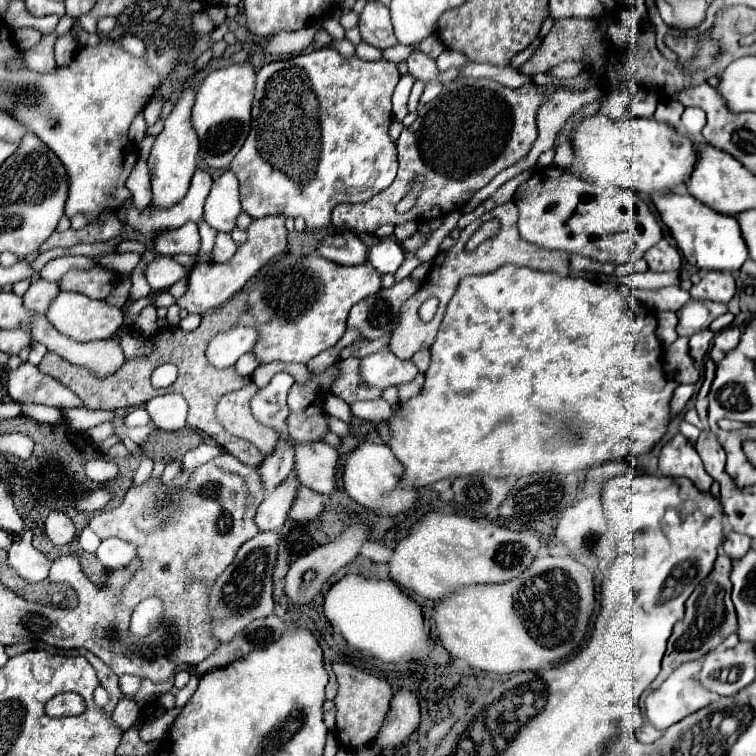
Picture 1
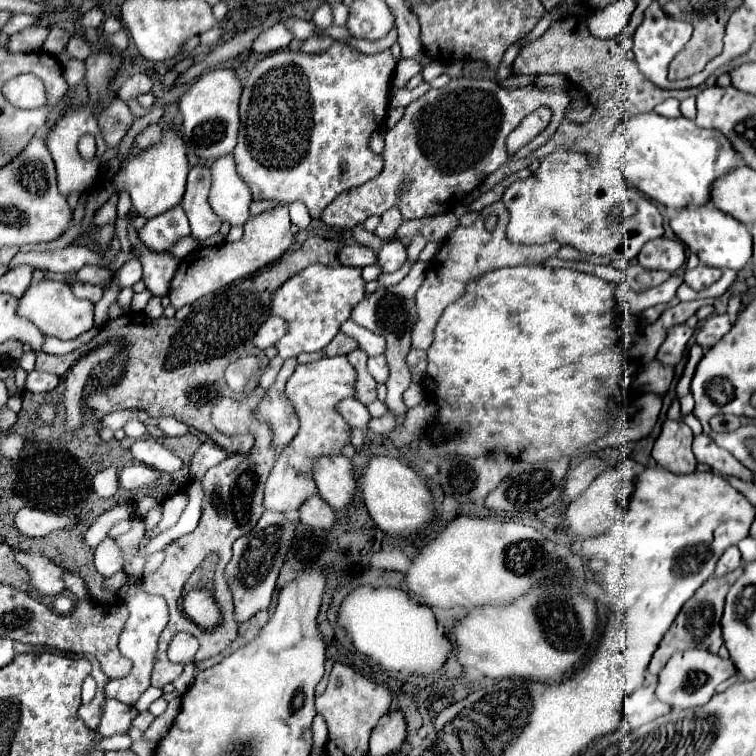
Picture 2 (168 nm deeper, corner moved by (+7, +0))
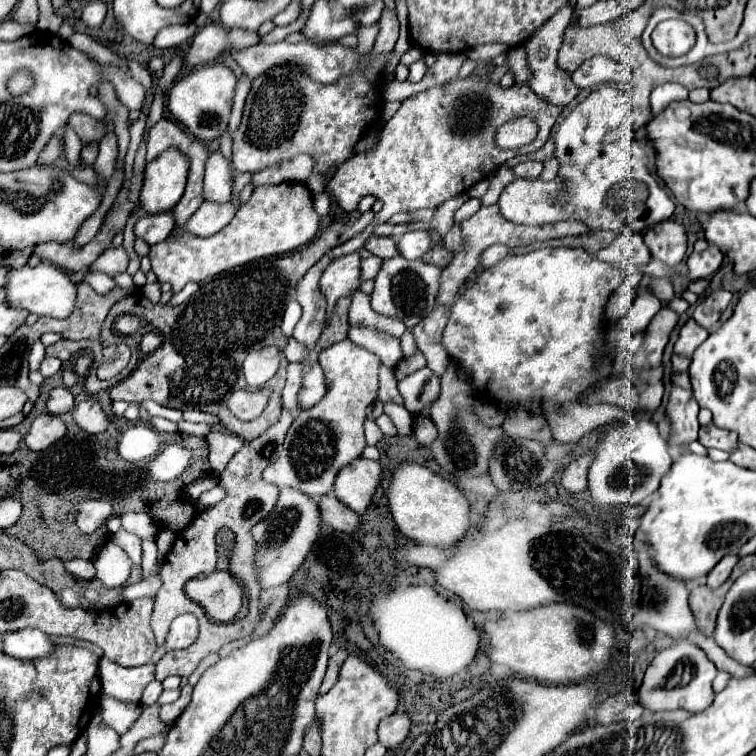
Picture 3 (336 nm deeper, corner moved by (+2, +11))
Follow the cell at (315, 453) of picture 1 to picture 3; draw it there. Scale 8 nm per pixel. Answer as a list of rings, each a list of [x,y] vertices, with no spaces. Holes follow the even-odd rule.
[[[356,458],[352,464],[340,470],[334,484],[334,494],[356,514],[364,514],[376,494],[380,480],[382,480],[380,462]]]

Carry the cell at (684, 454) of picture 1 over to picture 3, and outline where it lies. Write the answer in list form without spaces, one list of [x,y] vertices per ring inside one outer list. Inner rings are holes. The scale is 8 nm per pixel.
[[[672,388],[666,412],[672,418],[670,444],[690,444],[698,440],[698,404],[692,396],[692,390]]]

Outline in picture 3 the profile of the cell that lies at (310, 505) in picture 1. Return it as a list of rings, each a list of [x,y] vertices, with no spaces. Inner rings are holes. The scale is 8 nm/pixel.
[[[334,494],[322,496],[318,500],[318,504],[320,504],[322,522],[332,526],[334,530],[352,534],[360,526],[360,516],[356,512],[352,512],[348,506],[342,506],[342,502]]]

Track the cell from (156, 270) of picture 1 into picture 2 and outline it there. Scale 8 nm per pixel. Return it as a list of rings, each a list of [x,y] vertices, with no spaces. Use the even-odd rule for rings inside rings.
[[[131,259],[117,273],[117,279],[119,279],[119,283],[123,287],[133,287],[137,281],[141,281],[141,277],[143,275],[141,275],[141,263],[139,263],[139,259]]]

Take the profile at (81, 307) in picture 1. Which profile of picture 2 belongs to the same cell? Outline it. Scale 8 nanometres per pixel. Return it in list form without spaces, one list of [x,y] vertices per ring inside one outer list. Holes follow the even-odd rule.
[[[43,279],[39,283],[33,283],[25,291],[25,295],[21,297],[21,303],[19,303],[19,315],[29,319],[31,323],[35,323],[43,335],[51,335],[51,337],[57,337],[63,341],[75,339],[75,337],[87,333],[95,325],[93,303],[75,297],[67,283],[51,281],[51,279]]]

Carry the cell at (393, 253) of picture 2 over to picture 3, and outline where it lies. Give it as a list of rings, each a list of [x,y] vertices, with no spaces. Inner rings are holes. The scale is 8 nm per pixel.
[[[416,230],[416,232],[406,232],[398,240],[398,250],[406,260],[418,260],[422,258],[424,252],[428,252],[434,246],[434,238],[428,230]]]

